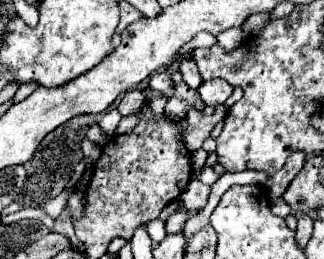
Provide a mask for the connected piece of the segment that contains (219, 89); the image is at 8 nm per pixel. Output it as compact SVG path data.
M210 80L210 82L204 82L200 88L198 88L198 94L200 94L200 98L206 102L206 104L210 104L210 106L220 106L220 104L224 104L228 98L230 98L230 94L232 94L232 86L228 84L228 82L222 82L222 80Z

